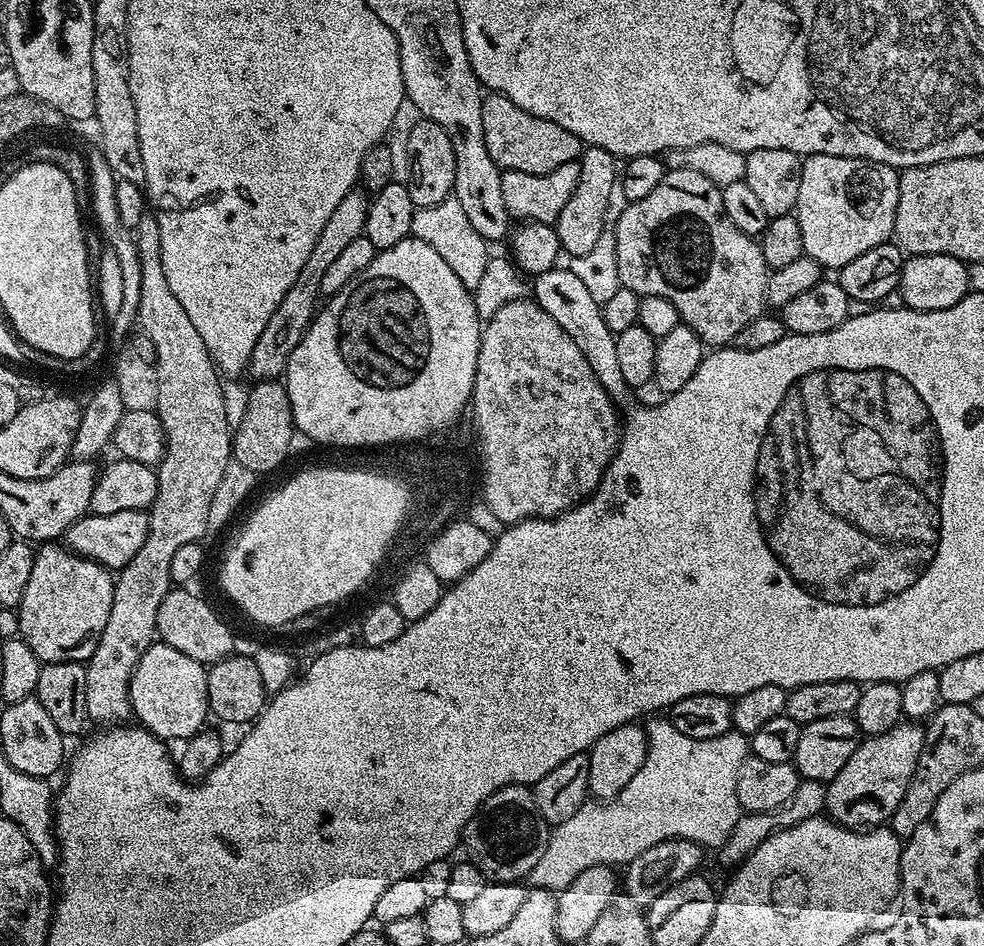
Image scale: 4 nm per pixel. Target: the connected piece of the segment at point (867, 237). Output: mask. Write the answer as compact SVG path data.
M834 154L803 157L794 215L802 230L804 255L814 258L821 269L839 270L858 254L889 243L896 230L899 181L897 169L873 160Z

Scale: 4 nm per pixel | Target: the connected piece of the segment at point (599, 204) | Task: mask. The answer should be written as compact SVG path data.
M585 147L581 151L579 162L578 186L574 186L574 194L570 194L566 206L562 206L562 214L558 214L554 225L561 249L565 253L569 252L568 256L572 258L589 254L590 250L597 245L598 238L605 229L609 193L614 180L618 177L617 157L601 148Z

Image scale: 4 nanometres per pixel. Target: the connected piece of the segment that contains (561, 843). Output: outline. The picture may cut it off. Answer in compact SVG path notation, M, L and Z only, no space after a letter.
M652 718L648 722L649 724L646 724L648 753L646 754L646 762L642 762L642 766L638 766L638 774L634 774L634 778L630 778L630 782L626 782L626 790L622 790L614 799L603 802L586 802L571 818L566 818L566 822L555 825L549 831L546 850L542 850L542 858L538 858L538 863L535 864L534 870L530 870L530 874L526 877L527 883L532 888L547 888L553 894L559 894L563 888L570 886L570 882L574 882L574 878L578 878L578 874L582 874L582 870L590 870L590 866L598 866L599 864L627 866L634 858L638 858L638 854L642 854L642 850L650 850L650 846L658 846L658 842L689 840L703 846L705 849L711 850L712 848L712 850L716 850L719 849L721 844L726 842L726 838L730 838L730 830L734 830L734 822L738 822L738 818L742 814L742 809L738 802L738 766L742 766L742 762L750 754L749 737L733 730L722 734L718 738L702 738L699 740L698 738L690 738L686 734L682 734L666 718Z

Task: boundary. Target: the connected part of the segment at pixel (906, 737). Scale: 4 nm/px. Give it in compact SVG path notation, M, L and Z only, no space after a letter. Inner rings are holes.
M901 722L886 730L886 734L861 739L854 754L850 754L850 762L846 762L834 779L828 781L824 790L824 812L845 828L867 830L873 826L887 825L894 810L898 810L898 802L902 802L902 794L906 794L906 786L918 766L923 745L924 728L916 722Z

